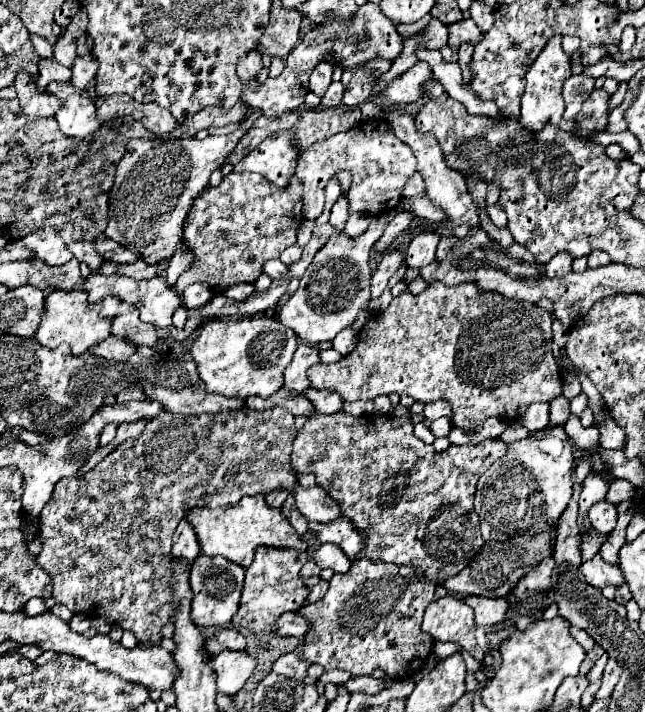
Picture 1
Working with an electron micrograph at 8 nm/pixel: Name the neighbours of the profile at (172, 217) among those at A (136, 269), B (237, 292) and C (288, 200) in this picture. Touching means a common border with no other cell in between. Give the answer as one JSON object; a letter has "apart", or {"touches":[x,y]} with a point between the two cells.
{"A":{"touches":[150,263]},"B":"apart","C":{"touches":[188,213]}}

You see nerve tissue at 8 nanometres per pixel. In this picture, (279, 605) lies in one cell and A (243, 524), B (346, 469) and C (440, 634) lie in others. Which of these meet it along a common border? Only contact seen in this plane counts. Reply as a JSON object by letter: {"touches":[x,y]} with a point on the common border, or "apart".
{"A":{"touches":[272,548]},"B":"apart","C":"apart"}

